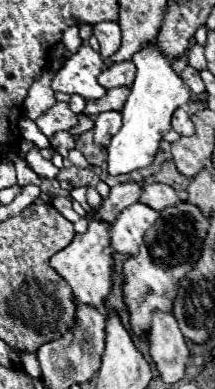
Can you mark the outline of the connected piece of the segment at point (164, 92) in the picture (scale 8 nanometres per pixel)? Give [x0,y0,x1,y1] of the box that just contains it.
[106,40,190,176]

